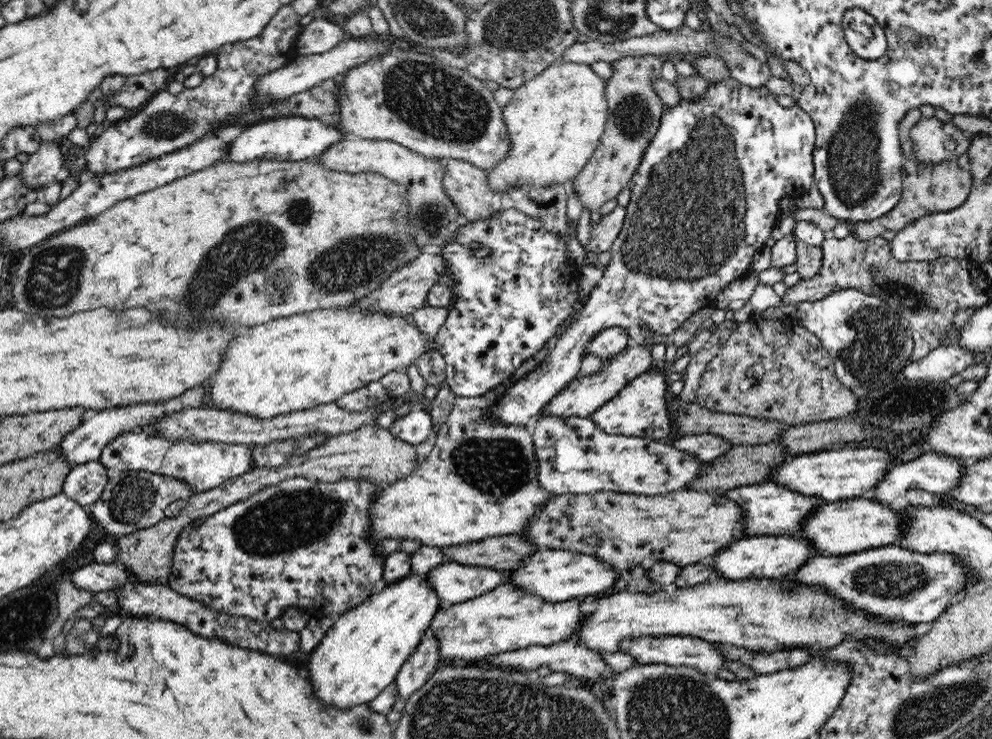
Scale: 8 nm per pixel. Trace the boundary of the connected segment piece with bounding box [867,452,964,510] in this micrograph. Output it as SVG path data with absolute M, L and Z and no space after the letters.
M927 452L906 462L900 461L899 464L892 464L892 466L886 470L886 474L882 474L882 476L878 478L878 484L872 488L871 493L867 495L867 497L870 496L872 501L876 501L876 503L880 503L880 505L892 504L890 508L898 510L898 508L900 508L898 500L900 500L901 495L906 494L906 491L920 489L928 493L948 492L950 488L954 488L954 486L958 484L962 472L964 472L963 460L938 455L938 453L934 452Z

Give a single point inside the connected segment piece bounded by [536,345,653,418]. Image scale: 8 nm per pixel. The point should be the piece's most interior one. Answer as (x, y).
(584, 395)

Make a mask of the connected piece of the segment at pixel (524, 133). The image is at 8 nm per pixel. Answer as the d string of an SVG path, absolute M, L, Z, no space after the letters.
M555 61L551 66L548 66L544 72L538 74L532 78L532 80L526 81L522 86L514 89L514 94L510 102L504 106L502 110L502 119L504 119L504 125L508 129L508 141L510 141L510 150L508 154L504 154L504 158L500 162L496 162L496 166L492 168L484 168L486 171L486 183L488 187L494 191L494 193L504 194L510 189L525 187L549 187L552 185L569 185L572 180L576 178L577 174L581 173L581 170L586 166L588 159L593 155L593 152L598 146L599 140L605 131L605 124L607 119L608 105L607 98L605 97L605 80L602 80L596 75L588 65L577 64L572 62Z

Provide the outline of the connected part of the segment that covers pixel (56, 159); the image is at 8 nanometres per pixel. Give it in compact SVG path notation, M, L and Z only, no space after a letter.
M44 140L38 150L29 155L26 163L22 164L21 177L27 180L31 188L41 189L56 181L56 174L62 168L62 151L58 141Z

